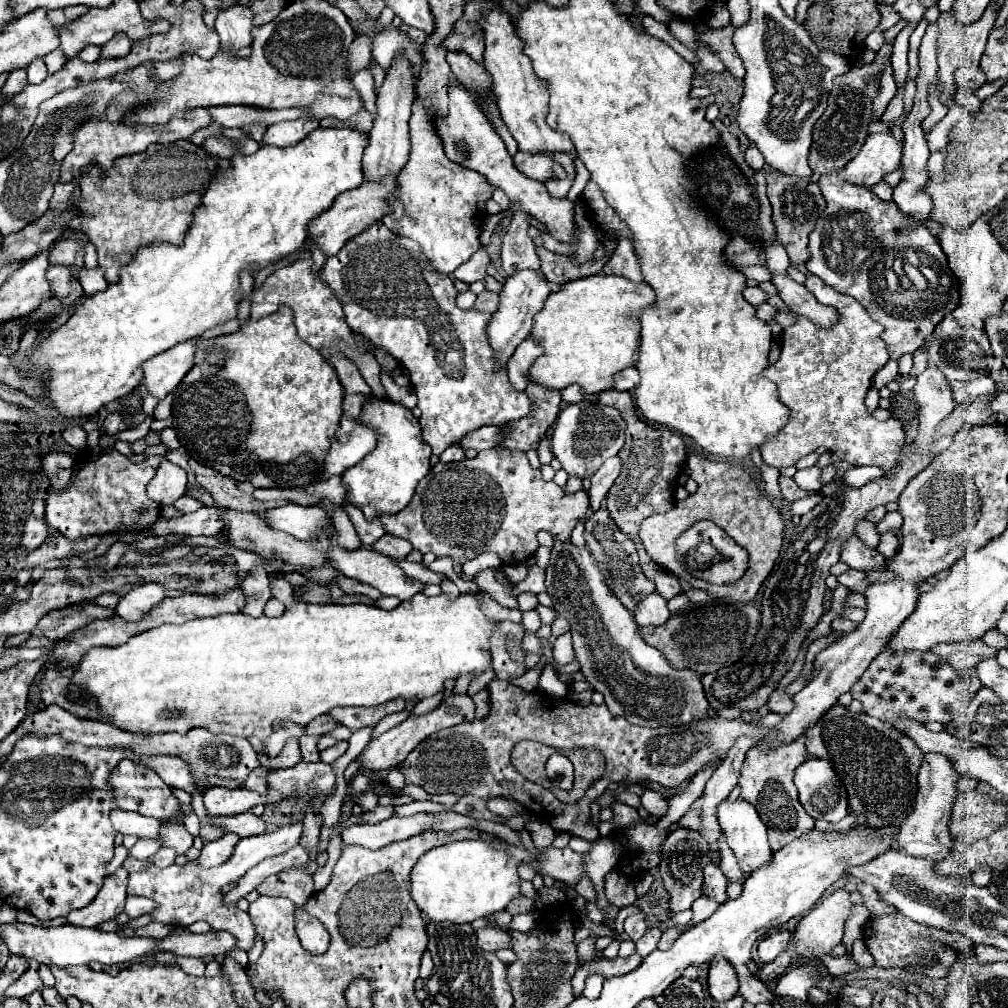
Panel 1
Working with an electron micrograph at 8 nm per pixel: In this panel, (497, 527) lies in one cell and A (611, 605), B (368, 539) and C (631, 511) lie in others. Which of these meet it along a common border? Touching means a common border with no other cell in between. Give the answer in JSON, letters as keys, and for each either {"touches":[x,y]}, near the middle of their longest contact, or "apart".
{"A":{"touches":[561,541]},"B":{"touches":[382,525]},"C":"apart"}

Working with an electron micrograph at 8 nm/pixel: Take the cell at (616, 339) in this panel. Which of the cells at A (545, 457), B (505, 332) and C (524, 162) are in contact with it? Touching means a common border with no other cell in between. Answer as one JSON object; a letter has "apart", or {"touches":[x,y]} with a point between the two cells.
{"A":"apart","B":{"touches":[539,311]},"C":"apart"}

